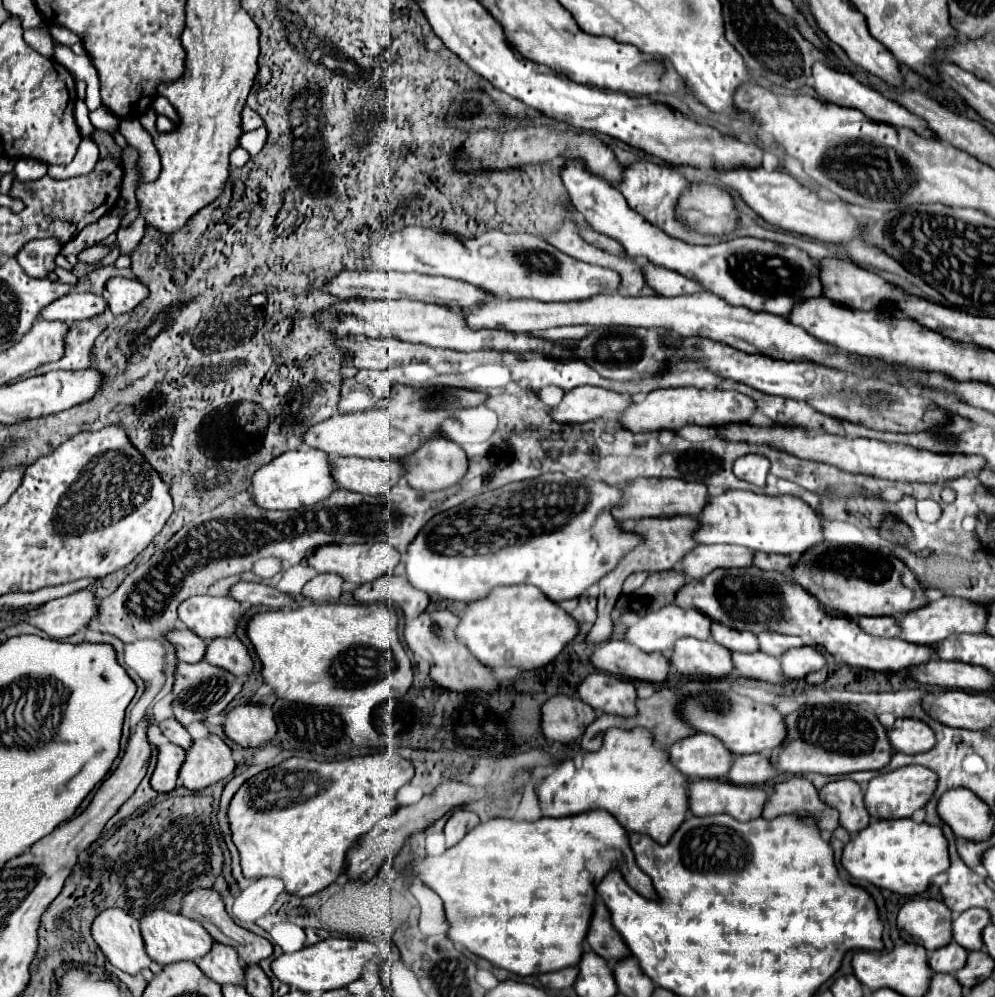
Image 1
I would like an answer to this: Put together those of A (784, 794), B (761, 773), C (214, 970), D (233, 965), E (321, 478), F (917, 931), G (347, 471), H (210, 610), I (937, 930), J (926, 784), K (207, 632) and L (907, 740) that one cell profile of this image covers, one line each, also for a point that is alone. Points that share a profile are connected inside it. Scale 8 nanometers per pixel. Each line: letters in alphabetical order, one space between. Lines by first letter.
A
B
C D
E
F I
G
H K
J
L

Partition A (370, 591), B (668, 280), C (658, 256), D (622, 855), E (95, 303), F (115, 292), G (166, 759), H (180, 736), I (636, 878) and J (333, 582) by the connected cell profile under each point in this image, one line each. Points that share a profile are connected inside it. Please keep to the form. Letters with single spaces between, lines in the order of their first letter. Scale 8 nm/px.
A
B
C
D I
E
F
G
H
J

